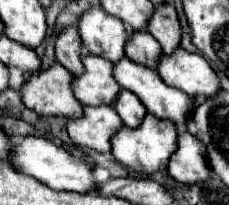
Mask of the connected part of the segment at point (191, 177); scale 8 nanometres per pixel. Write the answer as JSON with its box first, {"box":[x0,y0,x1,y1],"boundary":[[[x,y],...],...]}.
{"box":[168,132,212,184],"boundary":[[[188,132],[178,136],[178,154],[170,160],[168,174],[182,184],[200,184],[212,176],[206,160],[206,146]]]}

